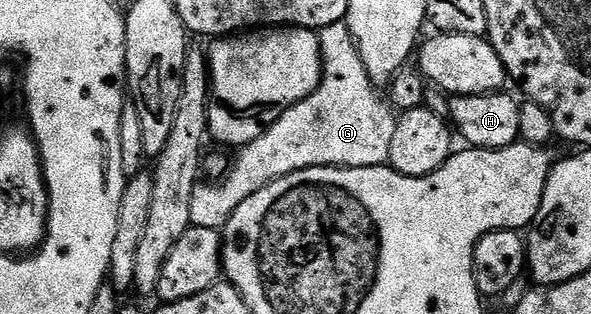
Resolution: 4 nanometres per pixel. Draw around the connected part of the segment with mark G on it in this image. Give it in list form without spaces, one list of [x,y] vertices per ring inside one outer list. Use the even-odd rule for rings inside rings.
[[[338,21],[318,30],[318,35],[323,56],[323,78],[320,79],[319,86],[304,101],[285,110],[261,136],[253,139],[253,143],[242,146],[238,150],[239,158],[230,162],[226,177],[218,183],[207,183],[211,185],[200,183],[193,187],[193,199],[189,206],[192,225],[222,230],[233,215],[233,211],[237,211],[237,207],[241,207],[245,199],[257,195],[257,191],[261,191],[269,183],[302,169],[313,167],[360,169],[387,165],[390,162],[389,147],[393,144],[397,117],[392,106],[384,98],[384,102],[379,98],[380,90],[372,83],[369,71],[365,71],[365,63],[361,61],[359,48],[351,37],[349,27],[343,21]]]

